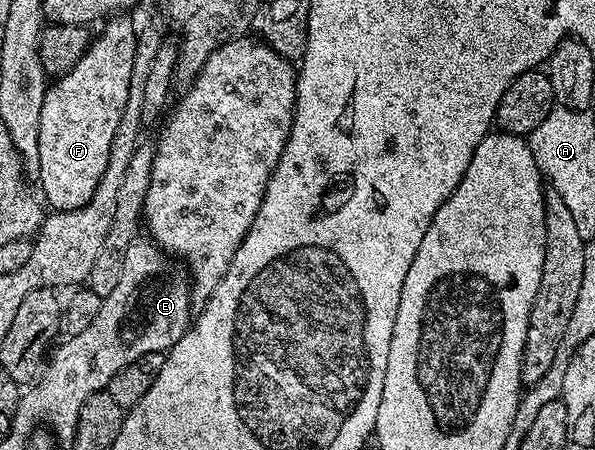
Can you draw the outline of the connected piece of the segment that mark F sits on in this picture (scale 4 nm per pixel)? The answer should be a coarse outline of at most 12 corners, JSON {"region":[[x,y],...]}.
{"region":[[111,17],[41,105],[52,212],[93,197],[121,125],[137,30]]}

